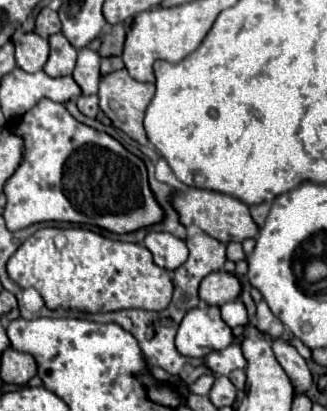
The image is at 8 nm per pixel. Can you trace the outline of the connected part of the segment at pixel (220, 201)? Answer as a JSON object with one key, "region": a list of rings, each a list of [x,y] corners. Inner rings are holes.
{"region":[[[189,189],[189,191],[175,191],[171,197],[171,205],[173,209],[179,213],[179,223],[181,225],[197,225],[201,231],[205,231],[209,237],[221,241],[221,243],[231,243],[231,241],[245,241],[249,237],[257,235],[257,225],[251,219],[249,207],[245,203],[241,203],[239,199],[225,195],[225,193],[217,193],[217,191],[209,191],[209,189]]]}

